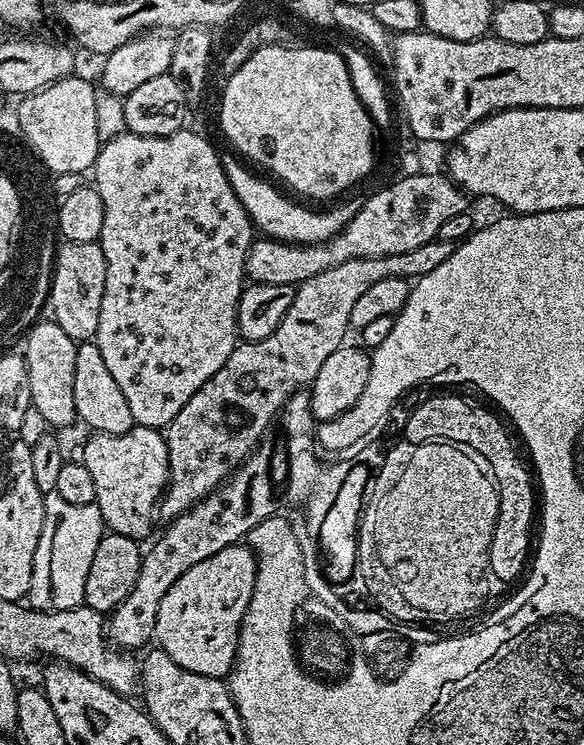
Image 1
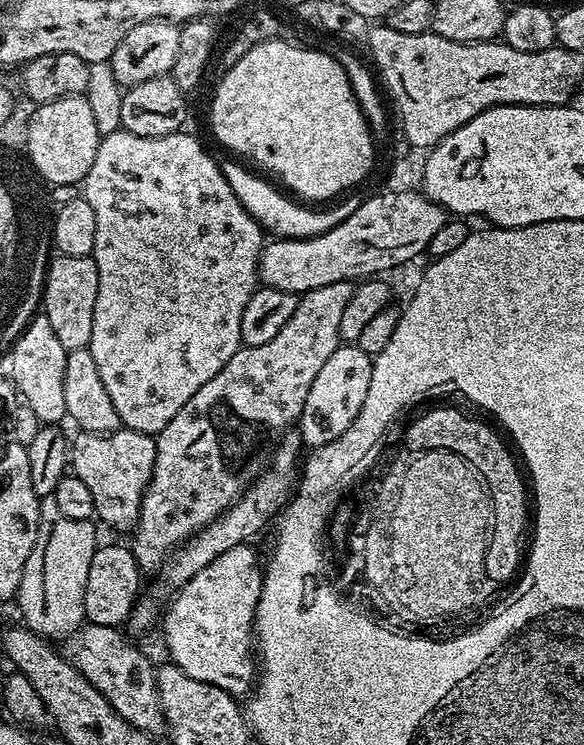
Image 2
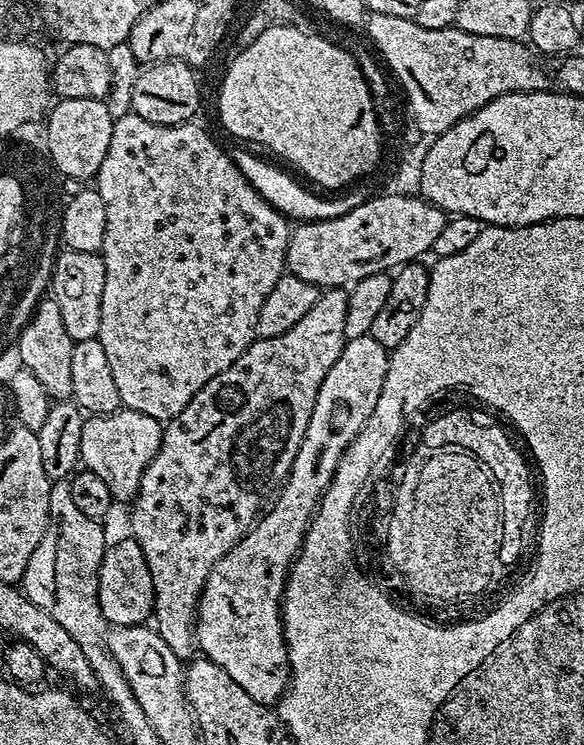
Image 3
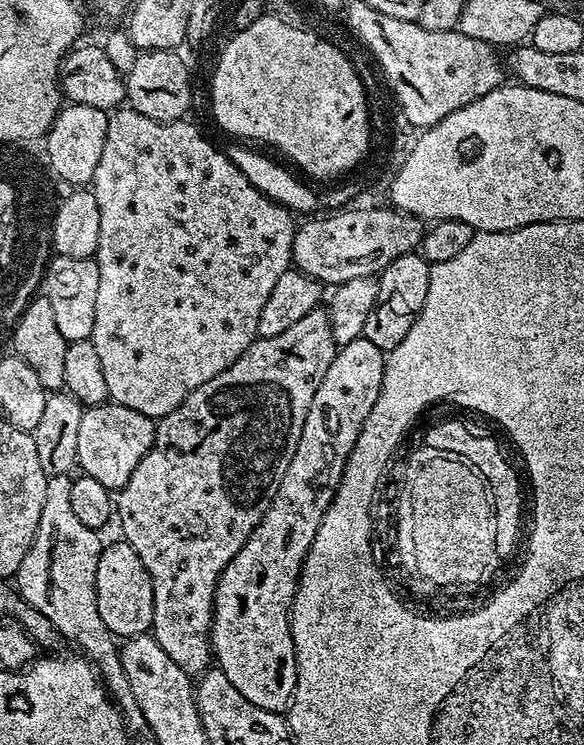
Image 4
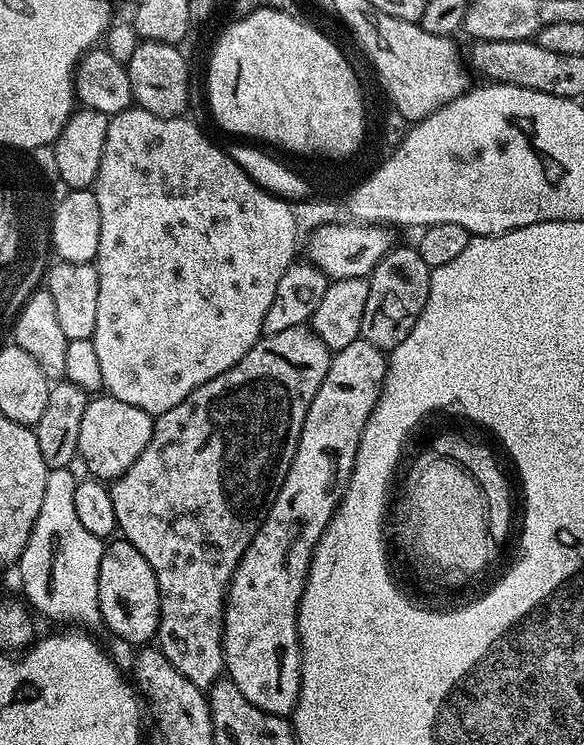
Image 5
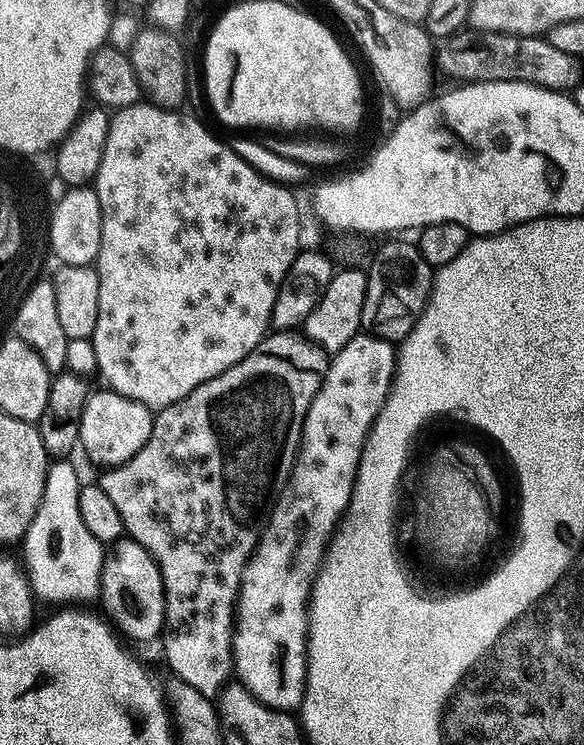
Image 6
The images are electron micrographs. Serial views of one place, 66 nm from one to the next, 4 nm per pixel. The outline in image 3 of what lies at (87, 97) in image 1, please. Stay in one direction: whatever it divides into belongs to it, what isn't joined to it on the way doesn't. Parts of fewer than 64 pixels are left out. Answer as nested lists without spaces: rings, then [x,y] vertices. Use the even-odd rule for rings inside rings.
[[[88,98],[57,99],[47,113],[47,120],[46,139],[49,142],[47,159],[52,160],[61,177],[81,182],[91,181],[102,166],[102,158],[106,158],[106,150],[110,150],[110,134],[114,119],[110,116],[105,101]]]

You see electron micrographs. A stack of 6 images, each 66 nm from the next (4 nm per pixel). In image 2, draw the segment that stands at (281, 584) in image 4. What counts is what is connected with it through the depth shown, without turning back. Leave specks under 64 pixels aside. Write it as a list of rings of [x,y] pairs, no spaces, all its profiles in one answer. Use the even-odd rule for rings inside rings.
[[[342,344],[318,370],[318,378],[306,394],[304,409],[298,421],[298,431],[305,445],[319,446],[329,444],[338,434],[346,432],[346,426],[358,418],[362,402],[366,402],[366,390],[370,390],[373,357],[362,350],[358,344]],[[243,543],[218,554],[198,574],[185,580],[175,593],[162,620],[171,663],[199,680],[227,685],[227,680],[251,681],[257,675],[254,663],[256,607],[264,586],[260,556],[251,543]]]

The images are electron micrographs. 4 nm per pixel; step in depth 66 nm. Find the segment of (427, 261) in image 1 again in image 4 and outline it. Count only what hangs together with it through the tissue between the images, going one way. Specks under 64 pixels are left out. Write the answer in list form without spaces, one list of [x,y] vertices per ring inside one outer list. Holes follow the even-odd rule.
[[[323,307],[310,310],[310,314],[302,318],[302,322],[294,322],[294,326],[290,326],[290,330],[282,330],[282,334],[253,340],[250,347],[231,366],[222,370],[222,374],[210,378],[206,386],[198,386],[198,390],[187,396],[182,406],[159,417],[150,450],[142,458],[142,462],[138,462],[134,474],[130,474],[130,478],[136,475],[140,482],[148,482],[148,494],[156,494],[156,568],[146,568],[146,574],[150,574],[150,582],[154,586],[154,618],[150,635],[156,639],[158,646],[162,646],[162,650],[166,650],[166,654],[170,654],[171,660],[177,666],[182,666],[187,676],[199,677],[209,671],[213,663],[212,603],[220,575],[226,570],[226,566],[230,566],[234,554],[238,554],[238,550],[246,546],[246,538],[250,538],[258,522],[262,522],[266,510],[270,510],[278,494],[278,486],[286,474],[286,466],[290,466],[290,458],[294,458],[294,450],[298,450],[298,438],[302,438],[302,426],[306,426],[310,402],[314,402],[314,394],[318,391],[318,386],[322,386],[322,378],[326,378],[326,370],[330,370],[330,362],[334,362],[337,351],[338,346],[330,334],[328,313]]]

